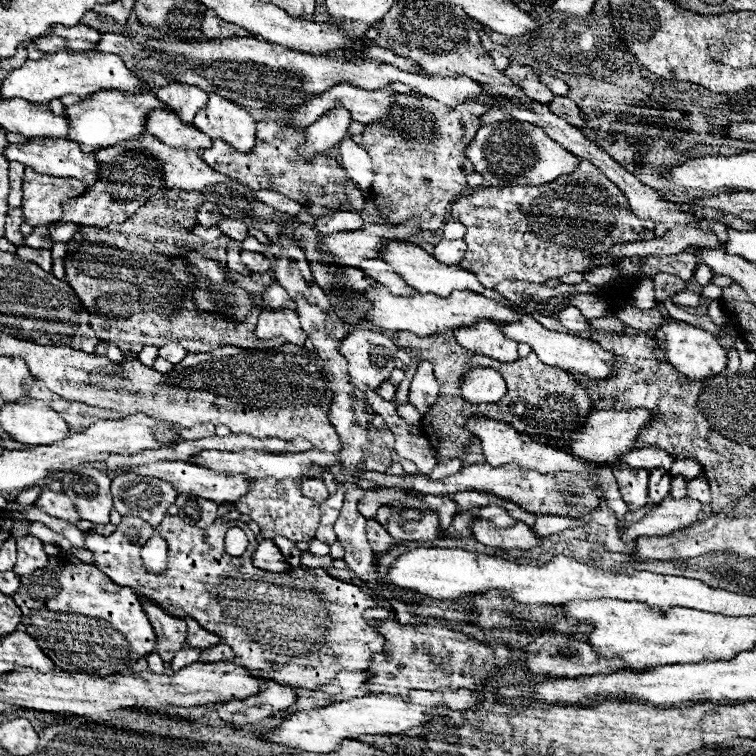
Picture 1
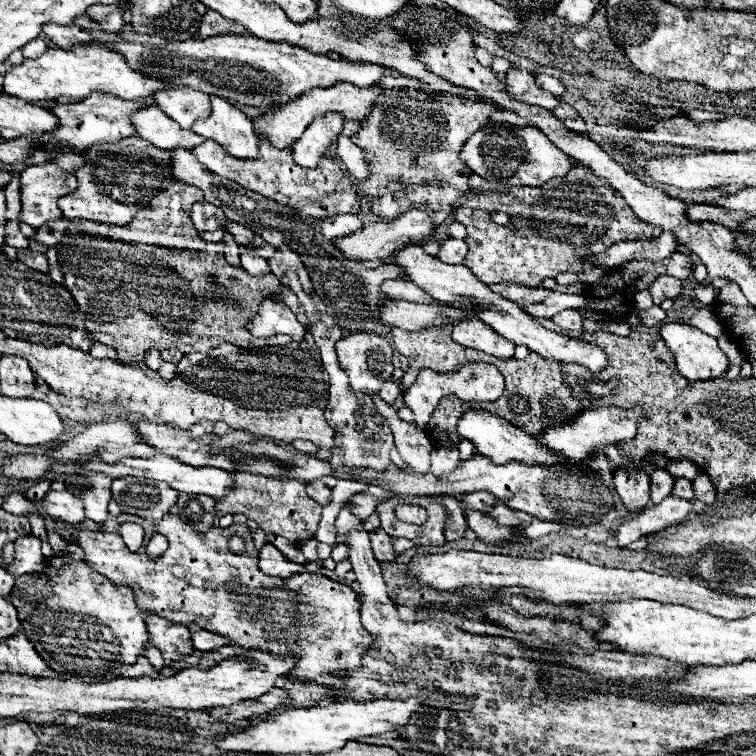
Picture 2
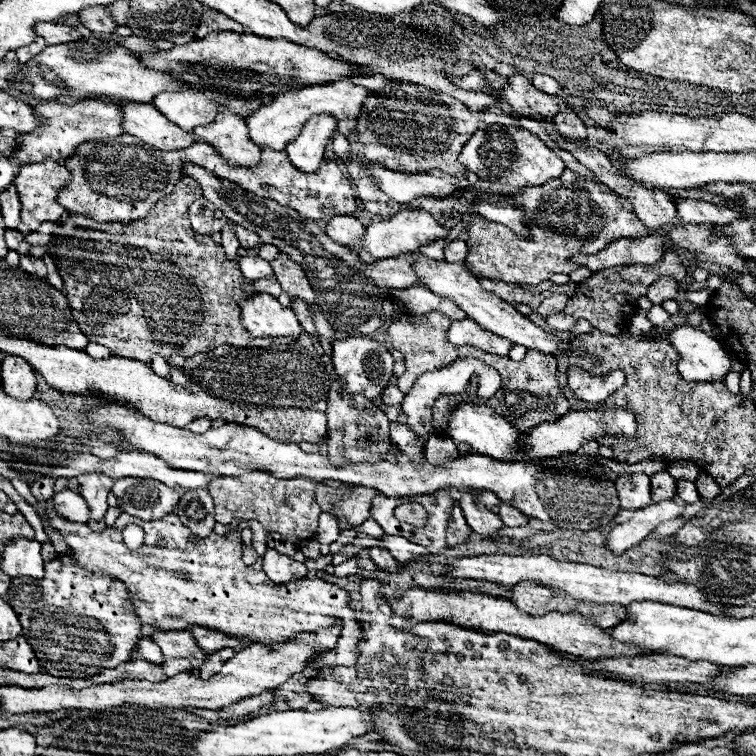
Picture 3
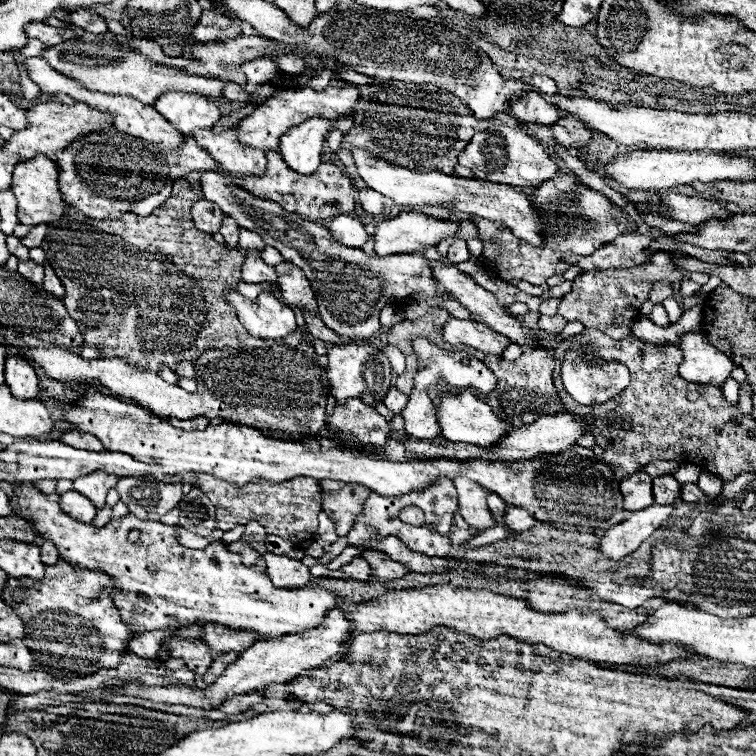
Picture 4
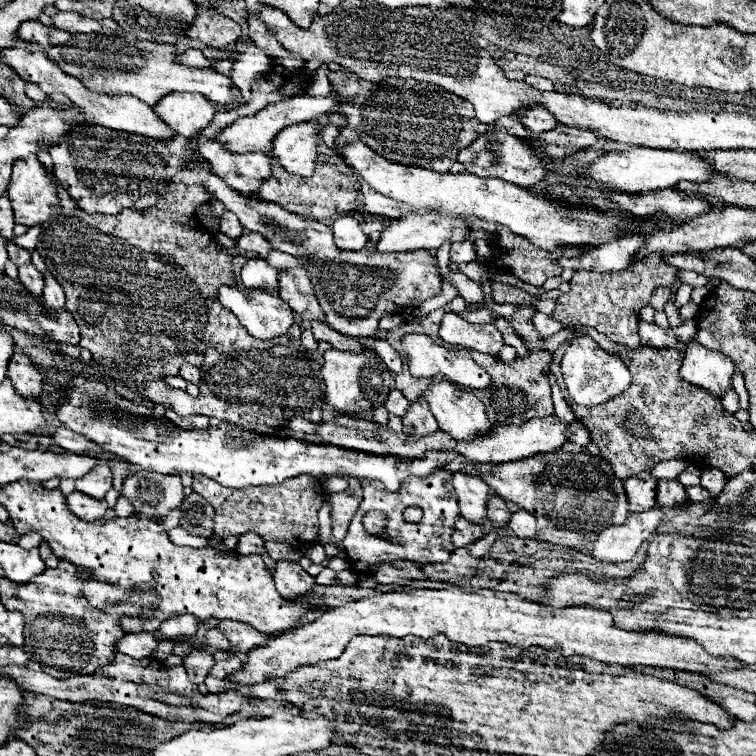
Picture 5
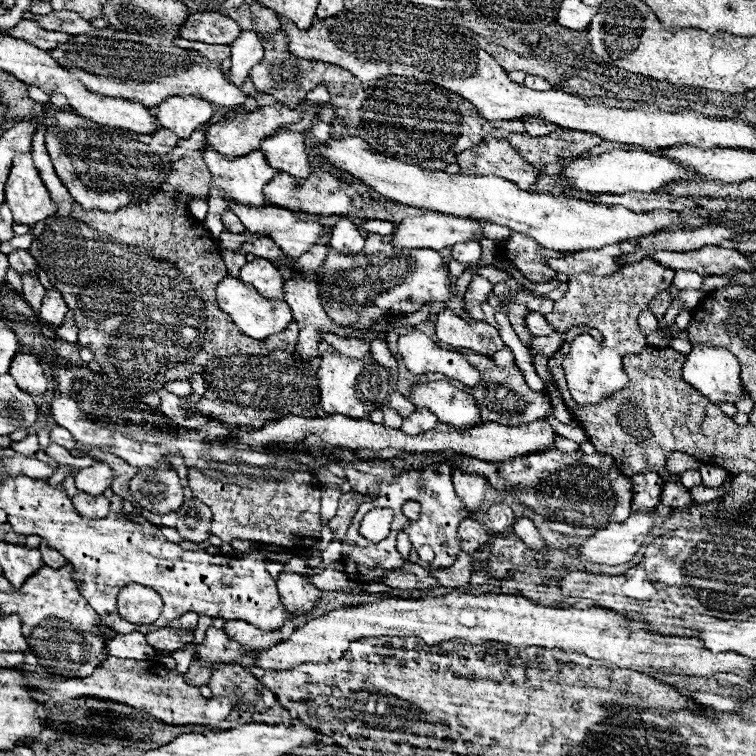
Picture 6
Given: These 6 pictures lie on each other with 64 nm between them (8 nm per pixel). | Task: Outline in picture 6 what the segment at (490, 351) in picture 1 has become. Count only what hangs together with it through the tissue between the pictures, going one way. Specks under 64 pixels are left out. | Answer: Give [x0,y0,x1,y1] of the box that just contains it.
[436,310,506,356]

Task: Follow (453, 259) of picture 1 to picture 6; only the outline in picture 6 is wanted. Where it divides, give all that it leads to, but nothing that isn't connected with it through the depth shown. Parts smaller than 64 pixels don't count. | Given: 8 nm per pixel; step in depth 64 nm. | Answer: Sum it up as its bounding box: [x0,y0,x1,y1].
[452,242,482,264]

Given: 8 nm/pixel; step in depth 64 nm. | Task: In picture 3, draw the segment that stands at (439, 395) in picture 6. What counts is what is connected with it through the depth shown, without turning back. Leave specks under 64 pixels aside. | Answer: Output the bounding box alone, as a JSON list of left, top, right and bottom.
[446,402,526,462]

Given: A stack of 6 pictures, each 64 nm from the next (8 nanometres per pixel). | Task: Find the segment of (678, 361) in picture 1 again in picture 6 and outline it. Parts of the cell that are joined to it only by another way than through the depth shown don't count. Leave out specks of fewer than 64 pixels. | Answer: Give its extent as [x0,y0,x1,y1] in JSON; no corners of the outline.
[682,346,748,402]

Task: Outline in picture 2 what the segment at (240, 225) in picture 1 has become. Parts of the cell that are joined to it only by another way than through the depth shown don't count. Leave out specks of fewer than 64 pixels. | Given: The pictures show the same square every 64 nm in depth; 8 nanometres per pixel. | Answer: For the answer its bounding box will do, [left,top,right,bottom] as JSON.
[226,222,254,246]

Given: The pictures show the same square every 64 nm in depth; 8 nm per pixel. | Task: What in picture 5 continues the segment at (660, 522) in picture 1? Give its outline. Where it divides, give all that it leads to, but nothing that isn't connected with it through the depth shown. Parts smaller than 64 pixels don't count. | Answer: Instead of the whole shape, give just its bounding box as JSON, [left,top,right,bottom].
[588,508,664,562]

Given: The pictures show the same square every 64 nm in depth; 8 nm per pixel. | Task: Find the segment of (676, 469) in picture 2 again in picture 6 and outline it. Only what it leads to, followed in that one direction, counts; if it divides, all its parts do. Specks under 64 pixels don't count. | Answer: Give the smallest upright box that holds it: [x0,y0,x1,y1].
[680,470,702,488]

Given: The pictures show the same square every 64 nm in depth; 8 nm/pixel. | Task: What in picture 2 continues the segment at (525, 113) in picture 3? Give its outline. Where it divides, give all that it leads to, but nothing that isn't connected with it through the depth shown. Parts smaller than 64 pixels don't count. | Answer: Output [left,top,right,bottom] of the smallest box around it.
[506,68,560,110]

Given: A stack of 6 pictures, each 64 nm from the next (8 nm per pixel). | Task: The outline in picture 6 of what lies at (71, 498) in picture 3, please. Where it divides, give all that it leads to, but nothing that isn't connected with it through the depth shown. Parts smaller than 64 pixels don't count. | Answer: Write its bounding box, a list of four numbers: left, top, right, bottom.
[72,492,110,520]

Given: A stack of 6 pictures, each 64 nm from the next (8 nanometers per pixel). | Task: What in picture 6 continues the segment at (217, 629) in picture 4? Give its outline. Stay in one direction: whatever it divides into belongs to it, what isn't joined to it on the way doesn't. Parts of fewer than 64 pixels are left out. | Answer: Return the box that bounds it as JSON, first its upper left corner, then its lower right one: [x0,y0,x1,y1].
[224,620,280,650]

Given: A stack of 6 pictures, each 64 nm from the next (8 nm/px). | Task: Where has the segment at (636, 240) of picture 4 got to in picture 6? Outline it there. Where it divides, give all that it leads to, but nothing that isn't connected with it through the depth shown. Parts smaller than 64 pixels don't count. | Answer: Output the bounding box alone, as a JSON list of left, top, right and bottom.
[546,242,638,276]

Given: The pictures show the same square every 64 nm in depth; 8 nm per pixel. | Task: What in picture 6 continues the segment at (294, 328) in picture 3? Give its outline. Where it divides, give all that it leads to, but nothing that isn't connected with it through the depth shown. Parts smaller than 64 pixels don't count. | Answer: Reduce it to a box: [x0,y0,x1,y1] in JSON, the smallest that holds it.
[216,276,292,340]

